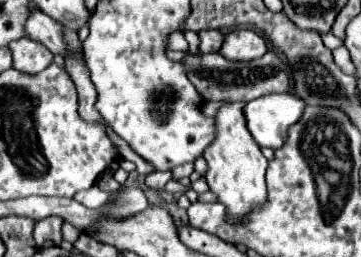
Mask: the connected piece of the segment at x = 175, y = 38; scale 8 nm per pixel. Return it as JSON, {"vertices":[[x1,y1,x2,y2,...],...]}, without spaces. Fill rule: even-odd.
{"vertices":[[175,31,167,38,167,50,188,51,188,43,181,31]]}

